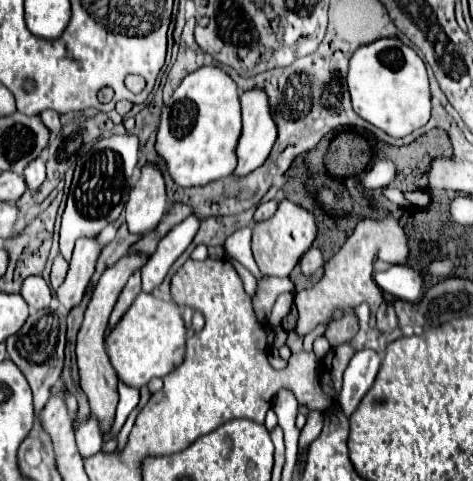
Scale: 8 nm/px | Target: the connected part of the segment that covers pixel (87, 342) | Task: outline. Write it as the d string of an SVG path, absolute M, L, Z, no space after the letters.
M133 252L133 254L127 254L127 256L119 258L119 262L115 262L111 268L107 268L103 272L101 280L97 282L97 286L93 290L91 302L89 302L89 306L85 310L83 326L81 326L79 334L77 334L77 364L79 364L79 374L81 374L81 388L83 388L83 392L89 398L91 412L99 418L101 428L105 432L109 432L109 428L113 424L115 406L117 406L117 400L119 400L119 394L117 394L117 374L111 368L111 362L109 362L109 356L107 356L107 350L105 350L107 322L109 322L109 314L111 314L113 306L115 306L115 300L119 298L119 292L123 290L123 284L127 284L131 272L141 270L147 264L147 260L149 260L147 254Z

